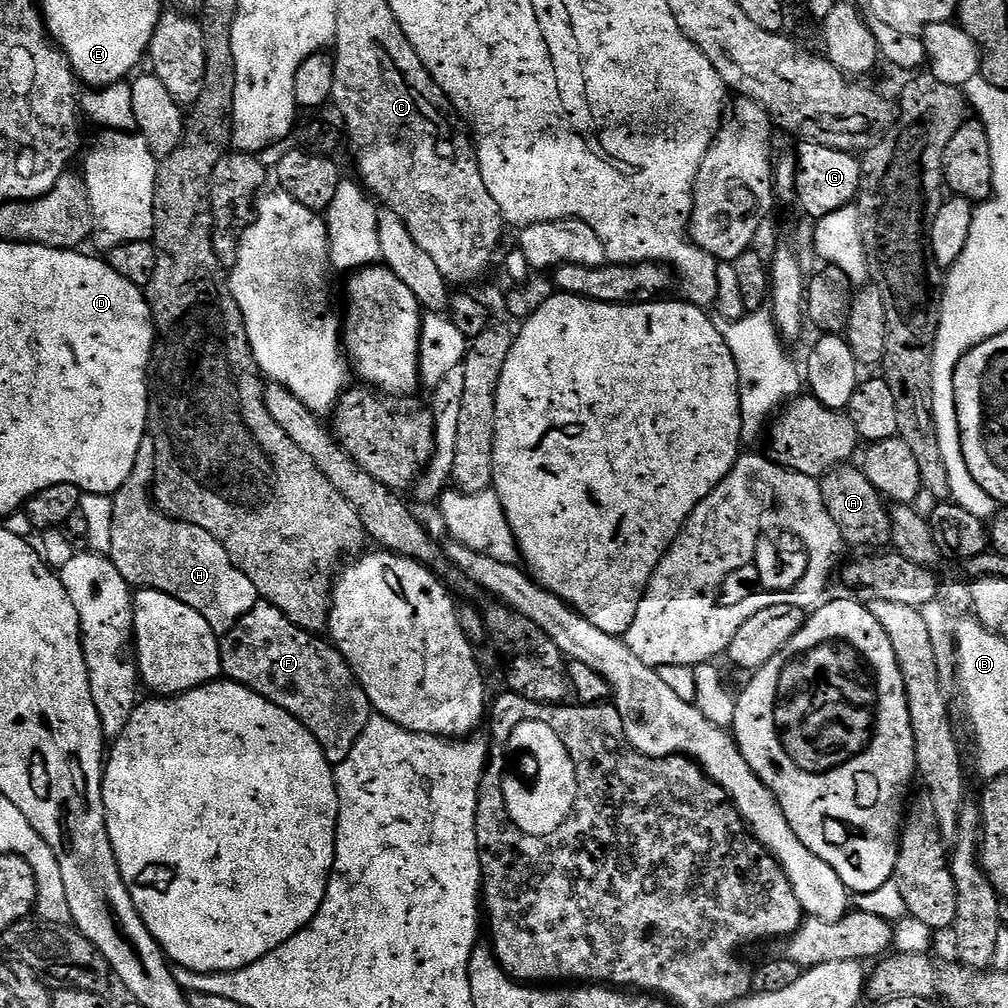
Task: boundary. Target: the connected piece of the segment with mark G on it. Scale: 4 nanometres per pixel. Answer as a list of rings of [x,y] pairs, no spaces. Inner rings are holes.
[[[804,142],[801,145],[796,162],[794,197],[795,203],[800,203],[800,212],[805,217],[819,218],[849,207],[860,194],[861,161],[853,153],[831,148],[828,144]]]

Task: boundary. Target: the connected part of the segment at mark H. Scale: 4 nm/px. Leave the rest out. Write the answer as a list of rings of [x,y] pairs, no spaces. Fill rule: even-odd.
[[[146,434],[130,478],[112,496],[114,531],[110,537],[110,558],[129,587],[154,589],[178,598],[198,610],[217,635],[224,635],[259,603],[257,588],[212,534],[193,523],[167,516],[156,507],[150,481],[155,462],[156,443]]]

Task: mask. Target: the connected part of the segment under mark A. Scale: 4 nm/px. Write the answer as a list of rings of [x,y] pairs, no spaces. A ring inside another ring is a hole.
[[[841,466],[831,468],[819,481],[822,502],[834,518],[840,531],[840,539],[845,545],[853,544],[860,550],[884,550],[892,543],[890,530],[890,510],[876,487],[866,478],[859,467]],[[885,547],[885,548],[884,548]]]

